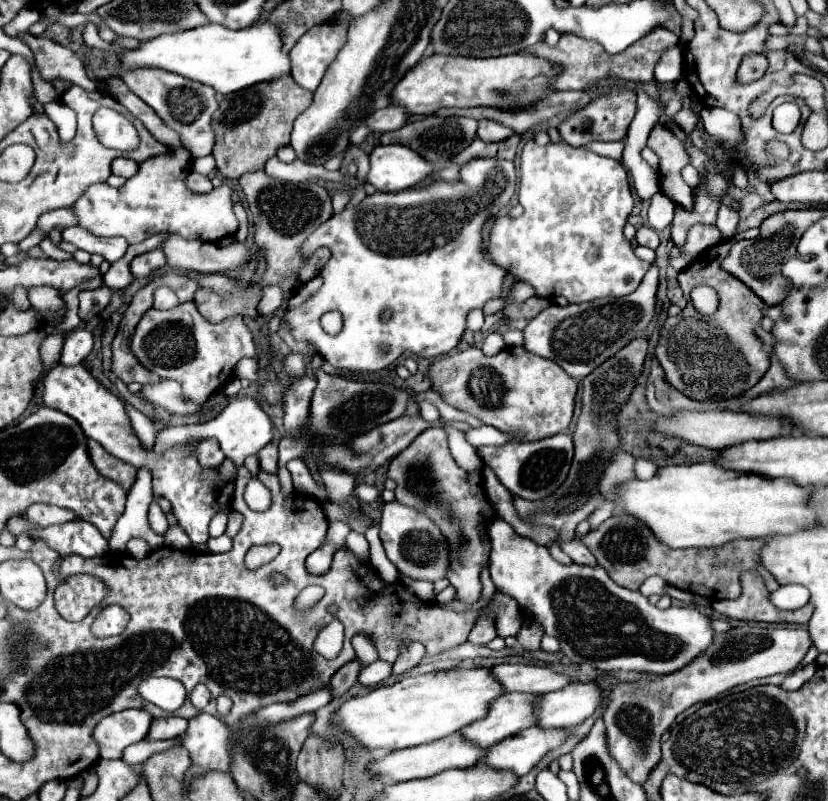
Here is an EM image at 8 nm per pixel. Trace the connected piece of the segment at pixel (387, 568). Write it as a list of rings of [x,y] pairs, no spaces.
[[[372,521],[372,525],[368,527],[365,533],[365,537],[369,543],[370,564],[383,580],[394,583],[399,578],[399,572],[386,557],[379,531],[380,523]]]

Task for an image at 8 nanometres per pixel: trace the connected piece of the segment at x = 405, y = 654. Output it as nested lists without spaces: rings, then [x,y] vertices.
[[[416,641],[414,643],[406,643],[398,651],[398,659],[394,663],[394,671],[392,673],[398,675],[398,673],[404,673],[404,671],[416,667],[420,663],[420,659],[424,657],[424,653],[426,653],[426,649],[420,643],[416,643]]]

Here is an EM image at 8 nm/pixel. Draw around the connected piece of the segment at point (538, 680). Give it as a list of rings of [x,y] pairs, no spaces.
[[[496,665],[490,669],[504,691],[542,695],[568,685],[568,677],[538,665]]]

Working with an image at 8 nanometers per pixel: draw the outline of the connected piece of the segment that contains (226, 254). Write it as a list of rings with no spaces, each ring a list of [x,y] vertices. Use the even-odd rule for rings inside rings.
[[[170,235],[164,241],[162,251],[170,267],[196,273],[224,273],[244,267],[250,261],[250,251],[244,243],[220,247],[216,243],[192,241],[180,235]]]

